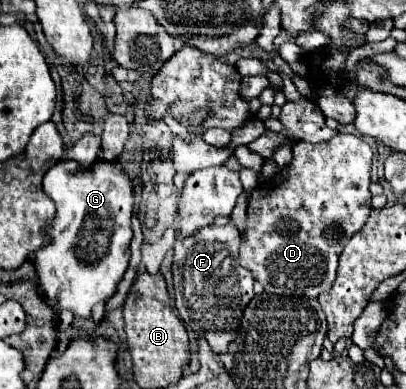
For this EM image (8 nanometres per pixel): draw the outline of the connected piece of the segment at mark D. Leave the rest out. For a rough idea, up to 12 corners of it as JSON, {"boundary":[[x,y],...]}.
{"boundary":[[296,142],[252,190],[240,264],[268,294],[330,290],[372,210],[372,150]]}

